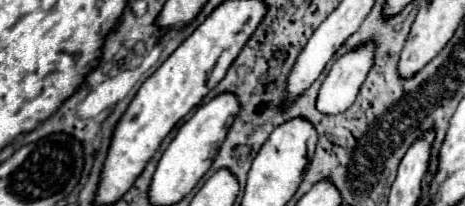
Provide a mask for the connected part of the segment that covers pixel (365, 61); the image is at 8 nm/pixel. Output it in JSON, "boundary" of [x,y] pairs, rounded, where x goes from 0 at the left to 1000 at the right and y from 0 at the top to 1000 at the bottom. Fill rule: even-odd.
{"boundary":[[[791,194],[787,214],[770,214],[770,233],[735,262],[718,301],[684,447],[680,524],[688,544],[731,553],[761,505],[796,330],[804,320],[809,233],[813,223],[804,194]]]}

